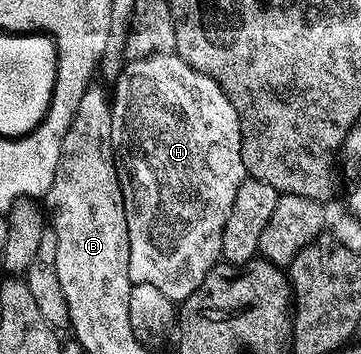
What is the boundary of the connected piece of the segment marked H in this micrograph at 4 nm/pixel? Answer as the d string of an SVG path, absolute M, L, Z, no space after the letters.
M176 54L168 56L149 56L143 60L129 61L123 67L122 73L118 79L113 81L114 96L112 92L112 103L110 105L110 113L112 114L112 146L114 147L114 165L118 171L120 178L120 190L124 194L124 210L126 211L126 221L128 222L128 274L130 275L131 284L147 284L148 286L156 286L156 290L160 290L160 294L168 294L168 298L175 302L187 300L190 295L200 286L200 282L204 282L204 278L219 263L222 254L222 239L224 238L224 222L228 222L228 214L232 214L232 202L236 199L236 190L240 190L240 182L247 179L246 167L242 161L242 139L240 138L240 122L236 110L232 106L232 102L228 102L228 98L224 94L224 90L220 90L220 86L216 82L212 82L212 78L208 78L204 74L200 74L196 70L192 70L192 66L188 66Z

